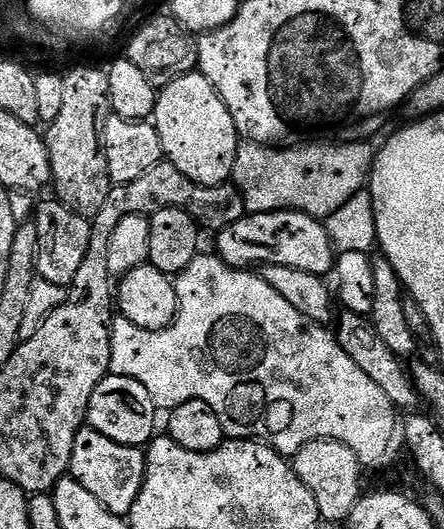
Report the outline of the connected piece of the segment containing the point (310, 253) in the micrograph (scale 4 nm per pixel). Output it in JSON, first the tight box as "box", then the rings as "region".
{"box":[217,212,335,278],"region":[[[304,212],[253,214],[225,231],[217,240],[217,248],[221,251],[219,260],[234,270],[289,268],[320,278],[328,277],[328,272],[330,275],[334,271],[335,249],[328,227]]]}

